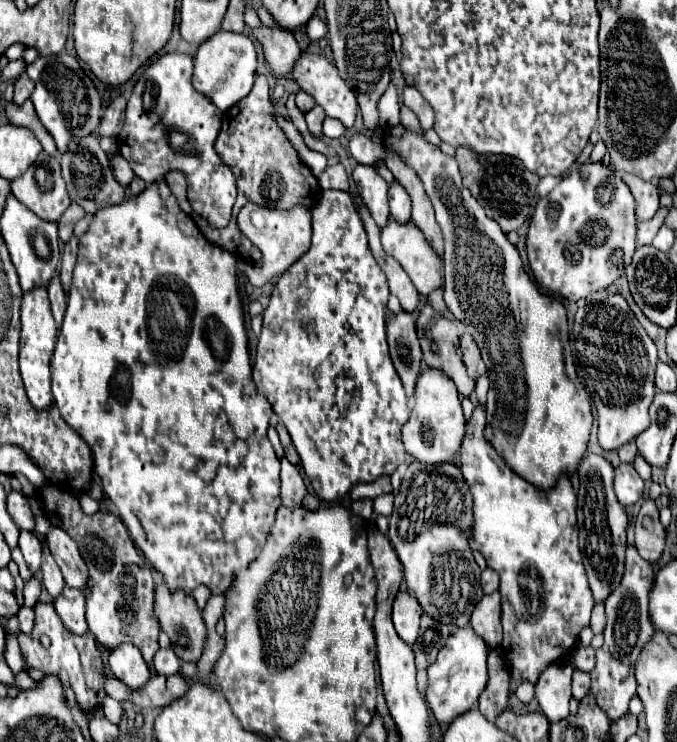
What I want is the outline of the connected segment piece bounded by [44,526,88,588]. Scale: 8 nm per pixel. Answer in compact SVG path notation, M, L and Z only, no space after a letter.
M52 526L44 540L52 552L52 558L60 566L66 584L74 588L84 588L88 580L88 570L76 542L72 542L72 538L68 538L68 534L64 534L64 530L60 530L58 526Z

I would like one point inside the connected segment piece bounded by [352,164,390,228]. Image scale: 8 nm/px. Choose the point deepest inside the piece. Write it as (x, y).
(372, 187)

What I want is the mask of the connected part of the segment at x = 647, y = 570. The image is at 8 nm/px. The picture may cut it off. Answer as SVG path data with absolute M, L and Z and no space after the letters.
M634 544L626 546L626 566L624 566L624 578L620 580L620 586L606 598L606 628L604 628L604 644L596 650L598 664L590 672L592 676L592 694L596 696L598 706L604 710L604 714L614 722L616 718L622 718L628 712L628 704L632 696L636 694L636 658L640 656L640 650L644 648L644 642L652 638L652 622L648 616L648 592L654 582L654 570L656 564L644 562L640 558Z

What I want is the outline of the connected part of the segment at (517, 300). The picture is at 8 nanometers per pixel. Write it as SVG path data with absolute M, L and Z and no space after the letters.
M402 124L388 128L382 138L386 146L392 146L402 156L402 160L416 170L426 188L426 194L432 198L436 220L444 234L444 300L456 320L460 320L472 334L472 338L480 346L482 360L488 366L490 392L486 402L486 436L512 468L526 468L518 470L518 476L526 478L538 488L548 490L554 486L556 478L562 472L570 474L578 468L580 458L586 454L586 444L592 428L590 400L584 386L578 382L576 366L572 360L564 304L556 300L554 306L548 296L540 294L536 284L524 272L524 264L516 246L506 238L500 226L496 226L496 222L486 216L484 208L476 202L468 188L462 186L462 178L454 158L442 154L438 146L426 142L422 136L412 134Z

